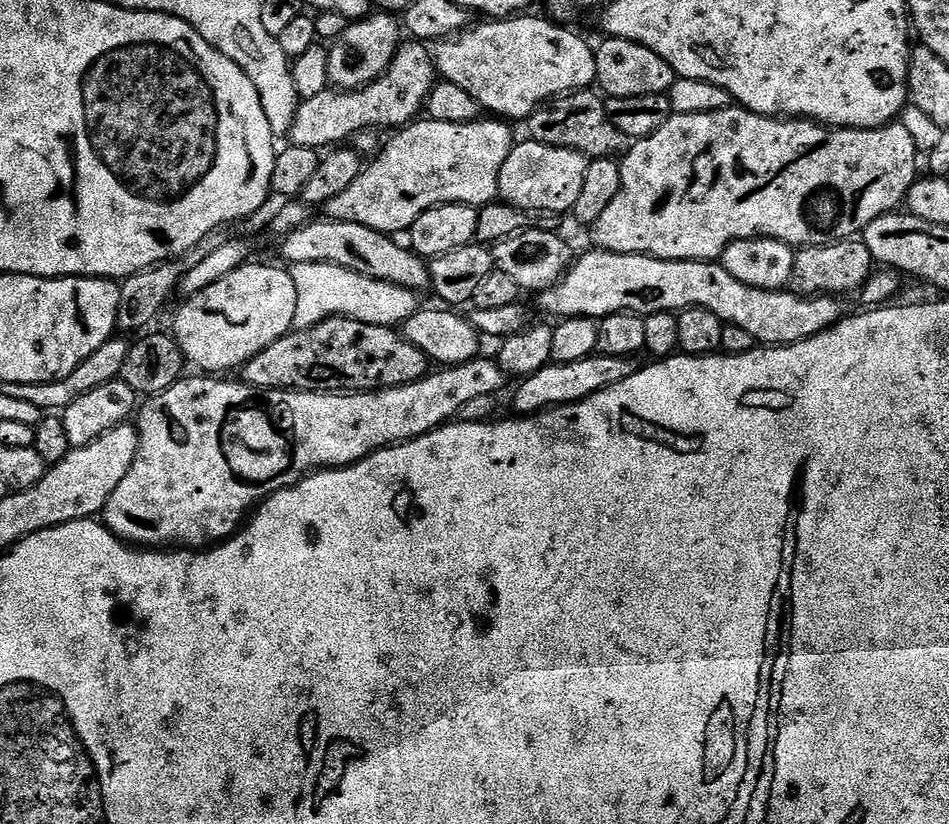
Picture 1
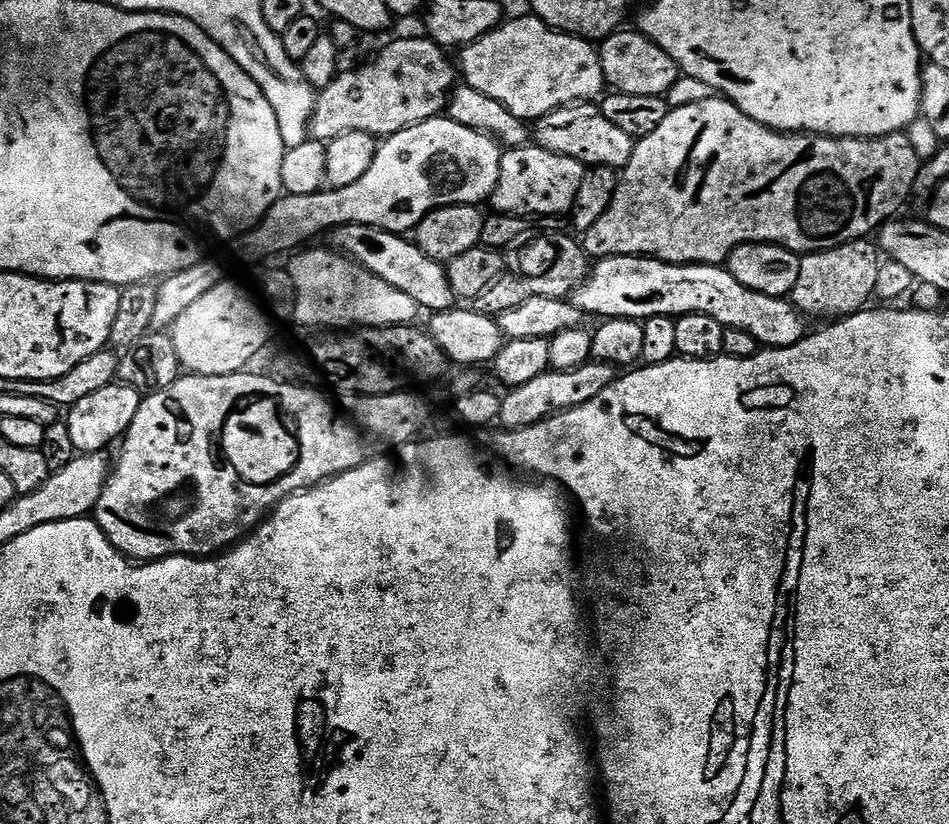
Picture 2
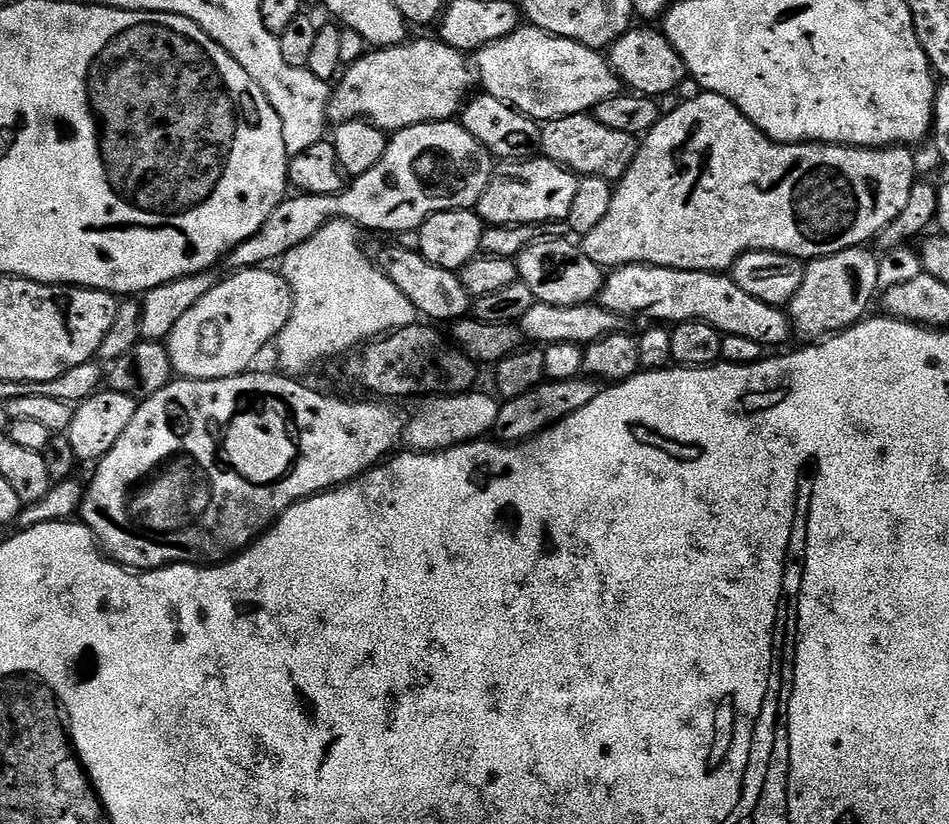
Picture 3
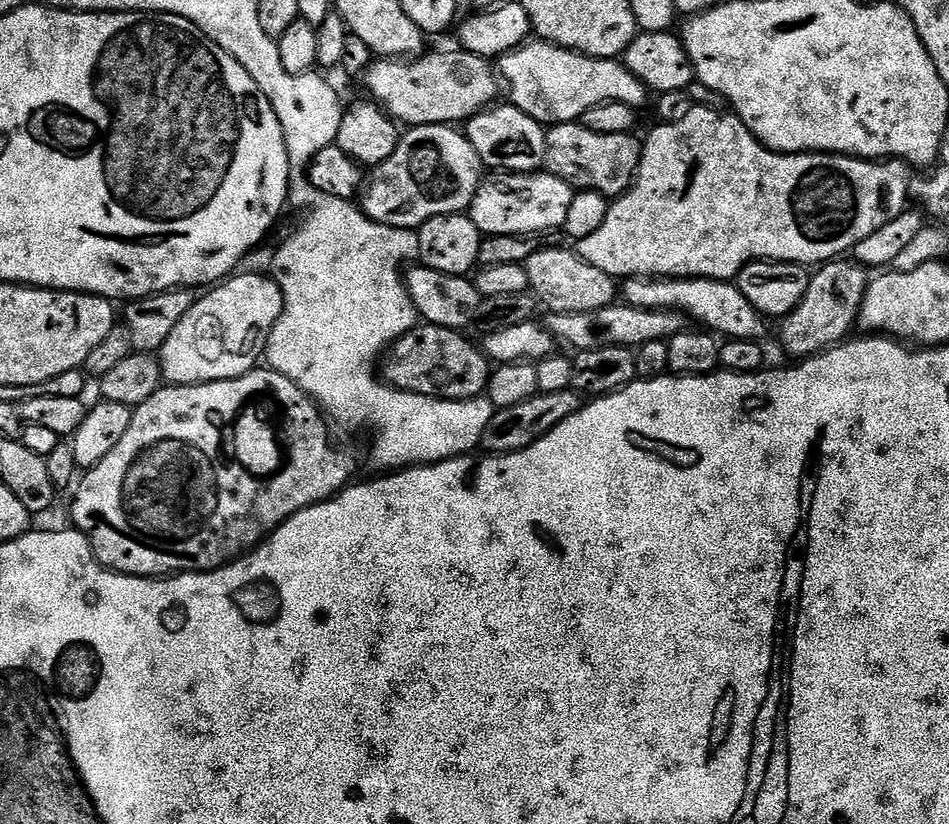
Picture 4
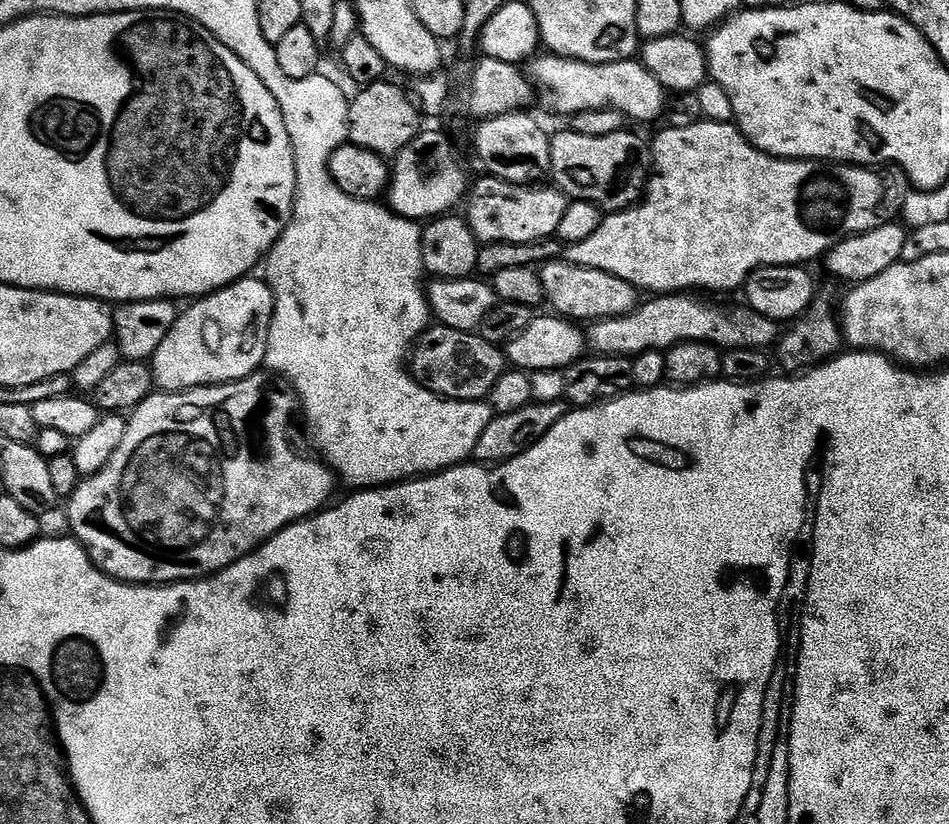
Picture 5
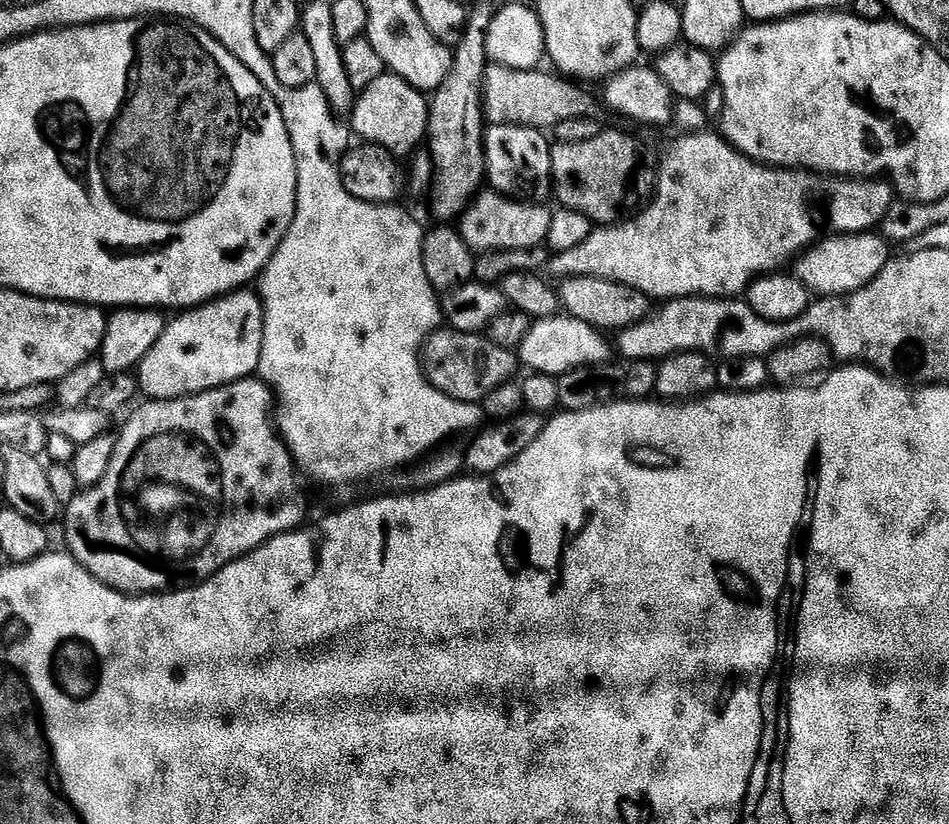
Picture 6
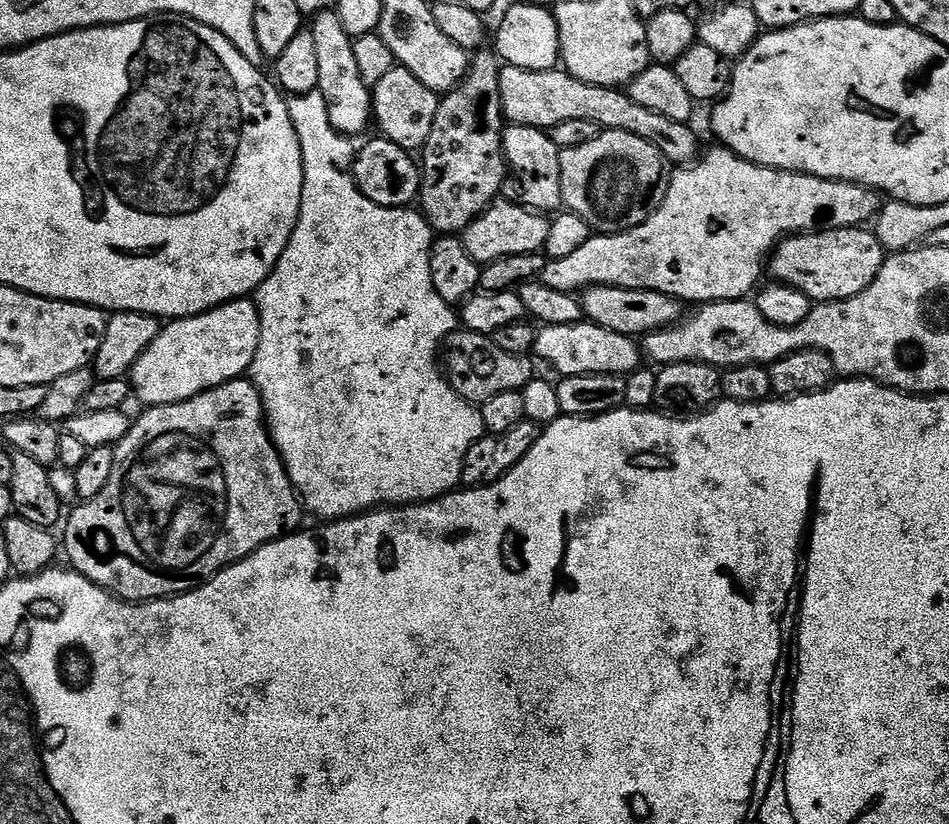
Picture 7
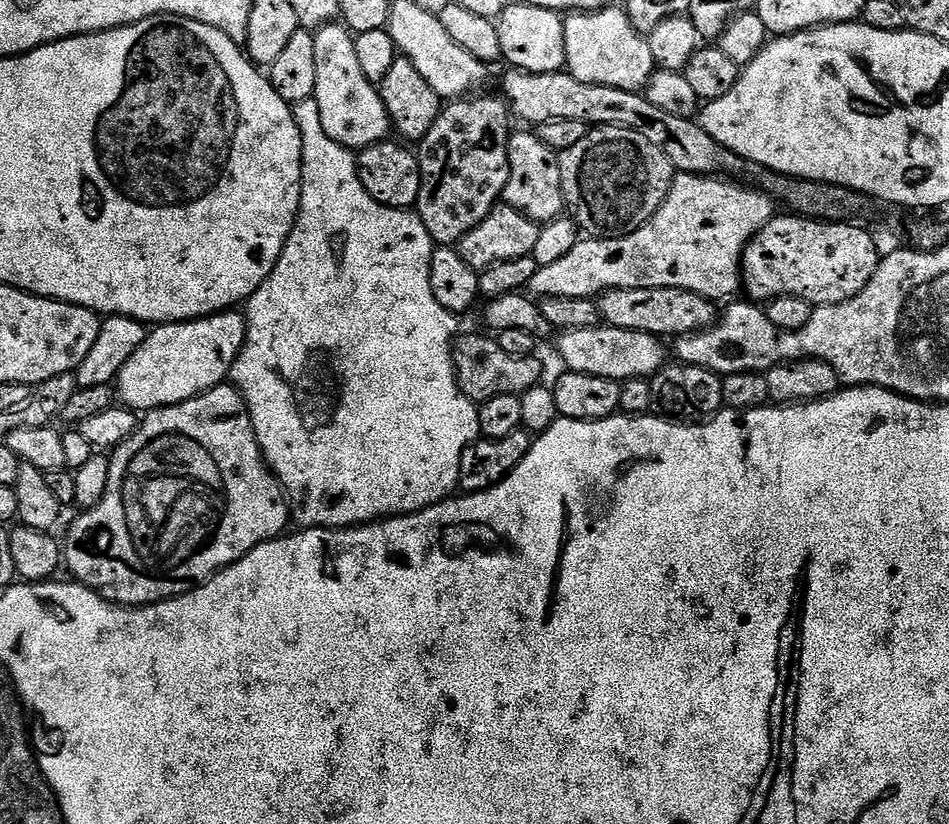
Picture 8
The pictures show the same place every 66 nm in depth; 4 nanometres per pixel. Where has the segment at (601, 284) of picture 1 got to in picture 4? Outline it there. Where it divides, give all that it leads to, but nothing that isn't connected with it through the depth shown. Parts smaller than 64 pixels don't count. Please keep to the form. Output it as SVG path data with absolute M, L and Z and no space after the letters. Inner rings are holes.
M628 278L622 284L623 303L639 308L667 308L697 320L697 325L733 340L763 341L769 321L742 294L735 283L706 278Z

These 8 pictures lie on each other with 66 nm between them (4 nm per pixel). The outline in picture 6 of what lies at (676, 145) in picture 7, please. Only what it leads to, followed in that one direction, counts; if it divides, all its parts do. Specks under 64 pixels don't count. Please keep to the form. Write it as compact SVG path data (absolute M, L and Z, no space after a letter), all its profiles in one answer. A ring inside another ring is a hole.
M489 63L484 79L484 119L489 125L524 124L527 128L547 129L566 118L599 117L602 104L579 83L563 75L551 76L545 70L514 70L505 64Z

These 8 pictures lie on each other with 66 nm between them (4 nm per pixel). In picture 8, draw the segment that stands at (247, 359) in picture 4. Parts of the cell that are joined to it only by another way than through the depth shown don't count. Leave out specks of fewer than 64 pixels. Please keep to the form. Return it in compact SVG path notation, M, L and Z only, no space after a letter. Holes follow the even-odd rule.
M229 310L226 312L220 312L216 316L204 316L201 320L188 320L185 324L162 324L153 327L151 331L147 333L142 342L142 346L138 346L138 350L134 350L134 354L130 354L130 362L126 362L126 366L122 366L120 375L116 377L114 381L114 387L118 393L118 400L125 408L131 408L140 414L147 414L157 408L168 408L172 404L181 404L187 400L192 400L196 396L200 396L203 392L209 392L210 389L216 388L219 384L225 383L229 379L234 362L238 358L238 354L242 350L244 345L244 339L246 338L246 330L248 329L248 321L243 315L239 316L239 311Z

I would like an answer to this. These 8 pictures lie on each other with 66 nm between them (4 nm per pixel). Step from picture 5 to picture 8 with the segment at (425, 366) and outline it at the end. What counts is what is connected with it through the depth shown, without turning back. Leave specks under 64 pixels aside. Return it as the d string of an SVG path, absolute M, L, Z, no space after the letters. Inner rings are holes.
M464 336L453 343L452 346L452 365L456 371L456 382L460 385L460 389L477 402L483 402L490 398L498 398L498 394L514 394L515 396L523 396L525 392L529 392L531 388L537 387L541 383L540 380L544 376L544 364L539 360L539 355L530 356L511 356L500 349L499 339L488 336Z

